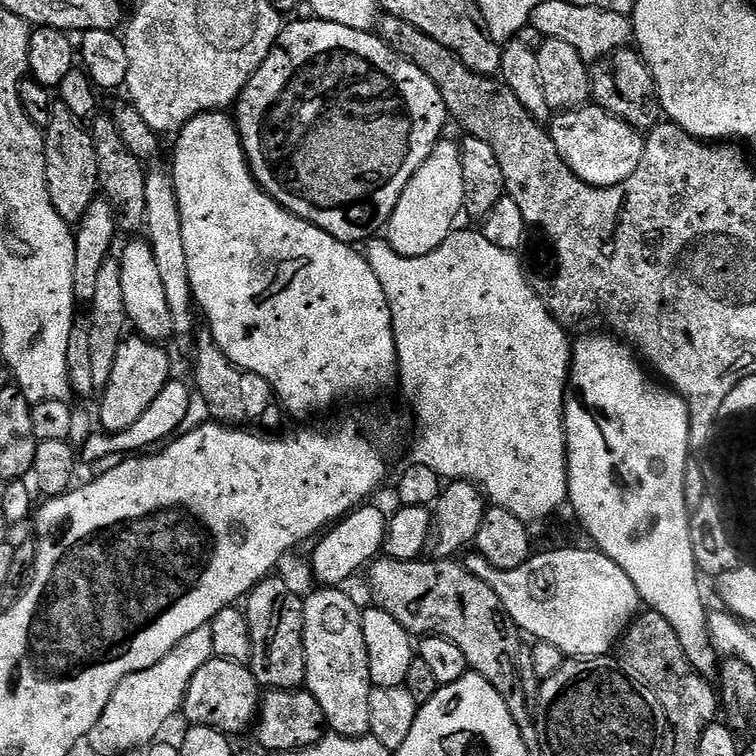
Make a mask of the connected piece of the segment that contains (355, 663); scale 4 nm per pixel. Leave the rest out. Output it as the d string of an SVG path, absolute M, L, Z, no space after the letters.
M320 586L315 589L317 592L307 593L304 596L304 649L306 650L306 691L314 694L314 698L318 698L318 706L322 706L322 714L324 715L325 725L335 735L345 736L351 740L357 740L370 733L370 694L373 690L372 679L370 678L370 666L366 658L366 638L362 638L362 611L361 605L356 605L350 597L336 586Z

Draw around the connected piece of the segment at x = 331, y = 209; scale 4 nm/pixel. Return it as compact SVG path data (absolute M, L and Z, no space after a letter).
M293 19L293 24L283 29L280 39L272 53L262 62L262 66L250 78L250 82L242 90L240 99L234 105L234 119L236 129L240 132L240 140L244 144L244 153L248 159L248 165L260 187L268 192L280 203L283 208L290 210L298 218L326 230L334 238L338 238L343 244L353 246L361 242L367 242L377 235L376 232L387 225L388 220L394 214L394 206L398 206L398 198L402 190L414 178L418 166L430 158L432 148L440 143L445 135L444 123L449 123L448 107L442 102L442 94L438 94L438 86L426 78L426 74L418 66L411 64L406 57L400 56L388 43L381 40L379 35L362 30L350 30L350 26L338 26L334 22L325 20L300 20Z

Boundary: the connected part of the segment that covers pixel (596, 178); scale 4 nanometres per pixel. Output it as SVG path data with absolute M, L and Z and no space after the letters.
M595 102L553 115L550 131L558 154L562 154L562 162L590 186L618 186L626 182L626 178L638 170L638 162L642 162L645 137L641 129L611 116L607 108L599 108Z

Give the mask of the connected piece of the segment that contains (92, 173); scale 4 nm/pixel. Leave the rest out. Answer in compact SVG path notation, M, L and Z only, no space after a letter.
M56 102L50 110L50 126L43 129L43 134L46 182L52 205L69 226L75 226L86 210L90 210L93 200L97 199L100 186L98 154L94 150L91 131L77 116L70 114L65 104Z

